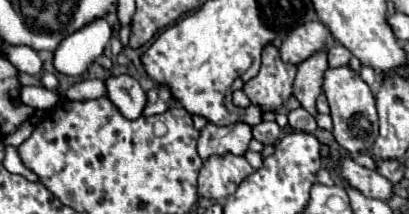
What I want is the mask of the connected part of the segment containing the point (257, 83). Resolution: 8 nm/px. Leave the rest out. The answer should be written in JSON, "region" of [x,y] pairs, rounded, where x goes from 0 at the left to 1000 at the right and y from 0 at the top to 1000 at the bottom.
{"region":[[[650,206],[645,234],[641,234],[641,308],[636,308],[636,336],[611,364],[601,393],[597,393],[597,439],[611,458],[611,486],[631,495],[641,523],[675,523],[689,505],[689,486],[714,449],[714,383],[719,383],[719,355],[724,355],[724,308],[719,299],[699,299],[689,290],[685,271],[685,243],[670,206]]]}

